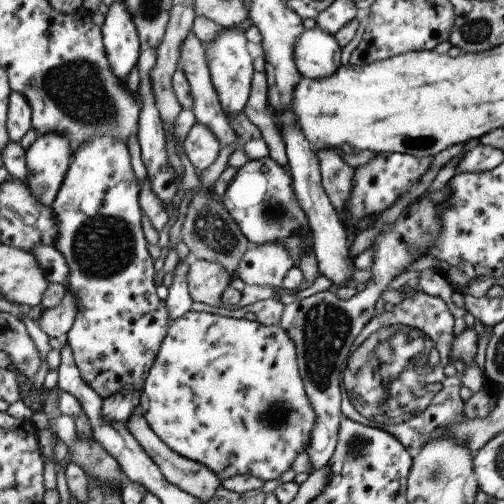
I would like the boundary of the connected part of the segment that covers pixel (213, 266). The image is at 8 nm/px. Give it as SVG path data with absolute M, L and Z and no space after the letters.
M192 259L189 269L189 290L195 302L219 307L229 284L231 284L231 274L221 264Z

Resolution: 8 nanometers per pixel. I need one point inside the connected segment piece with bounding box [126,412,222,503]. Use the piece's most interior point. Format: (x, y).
(199, 480)

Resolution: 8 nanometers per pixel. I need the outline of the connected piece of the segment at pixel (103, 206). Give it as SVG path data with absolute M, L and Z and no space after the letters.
M95 136L74 153L70 170L52 205L57 218L55 226L59 228L55 246L69 264L68 290L77 296L79 306L79 314L66 341L73 348L83 380L104 399L147 384L151 367L173 324L167 302L157 296L155 260L149 254L147 246L150 242L147 242L141 226L144 213L140 204L141 190L127 144L115 136Z

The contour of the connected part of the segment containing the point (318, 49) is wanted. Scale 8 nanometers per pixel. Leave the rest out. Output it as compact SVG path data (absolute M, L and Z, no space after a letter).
M313 27L305 29L295 44L295 62L299 72L308 79L327 78L339 70L341 46L332 34Z

